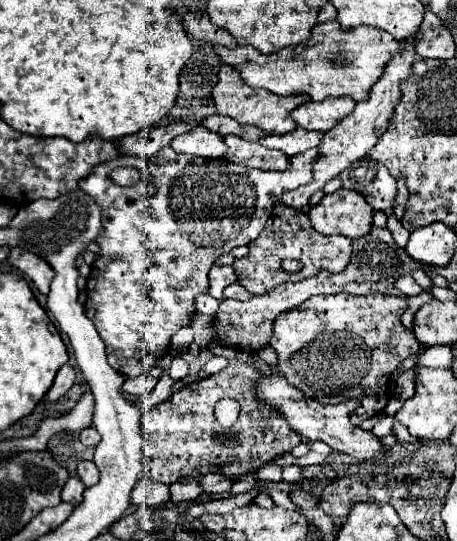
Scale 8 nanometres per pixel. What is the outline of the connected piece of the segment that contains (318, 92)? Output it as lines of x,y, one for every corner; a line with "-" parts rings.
319,22
313,28
309,42
301,42
291,48
283,48
273,54
259,54
251,46
219,46
219,56
225,64
235,68
243,82
251,88
265,88
275,94
307,94
311,100
325,100
329,96
351,96
353,100
365,100
367,92
381,76
387,60
399,52
401,44
387,32
357,26
341,30
339,22

